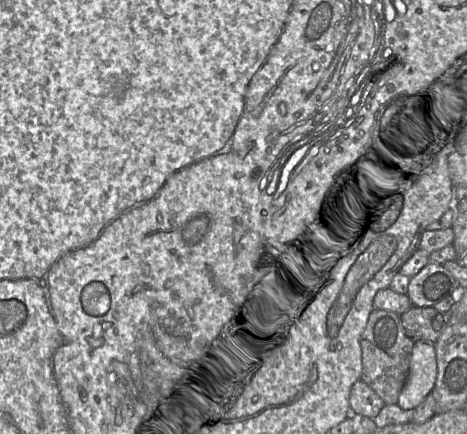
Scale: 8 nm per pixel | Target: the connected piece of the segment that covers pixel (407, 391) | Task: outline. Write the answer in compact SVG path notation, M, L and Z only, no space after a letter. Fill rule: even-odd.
M414 342L406 383L397 405L404 410L415 409L432 392L437 377L434 344Z

